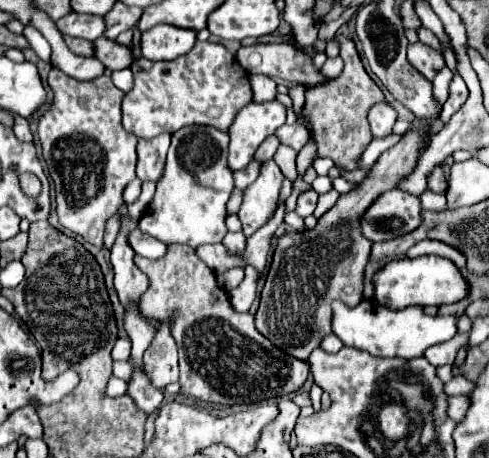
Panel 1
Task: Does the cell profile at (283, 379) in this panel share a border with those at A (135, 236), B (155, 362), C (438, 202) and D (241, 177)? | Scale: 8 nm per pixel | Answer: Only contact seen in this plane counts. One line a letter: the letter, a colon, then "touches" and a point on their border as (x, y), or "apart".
A: touches (152, 258)
B: touches (175, 345)
C: apart
D: apart

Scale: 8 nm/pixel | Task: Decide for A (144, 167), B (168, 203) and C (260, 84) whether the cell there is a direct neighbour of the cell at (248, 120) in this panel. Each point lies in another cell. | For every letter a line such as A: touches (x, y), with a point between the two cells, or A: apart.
A: apart
B: touches (228, 152)
C: touches (264, 101)

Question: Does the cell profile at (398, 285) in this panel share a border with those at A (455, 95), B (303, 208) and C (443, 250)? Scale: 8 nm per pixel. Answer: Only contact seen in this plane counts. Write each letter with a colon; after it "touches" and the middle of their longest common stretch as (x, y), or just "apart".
A: apart
B: apart
C: touches (442, 256)

